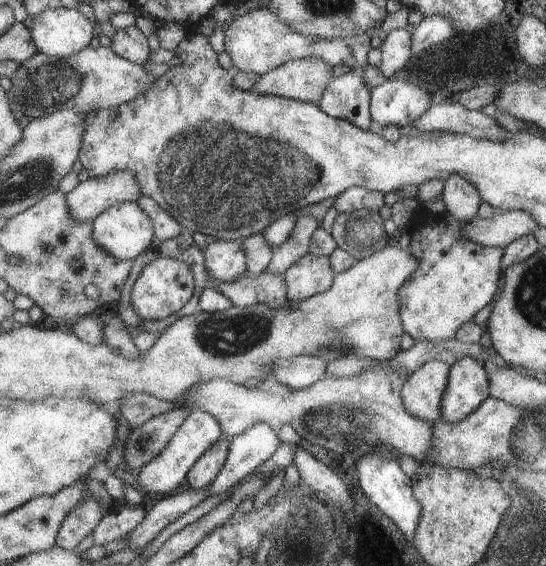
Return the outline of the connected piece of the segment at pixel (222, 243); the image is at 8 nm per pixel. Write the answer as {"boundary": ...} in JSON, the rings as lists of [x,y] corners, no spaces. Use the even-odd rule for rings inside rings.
{"boundary":[[[217,239],[204,252],[209,278],[231,282],[246,272],[247,254],[241,239]]]}

